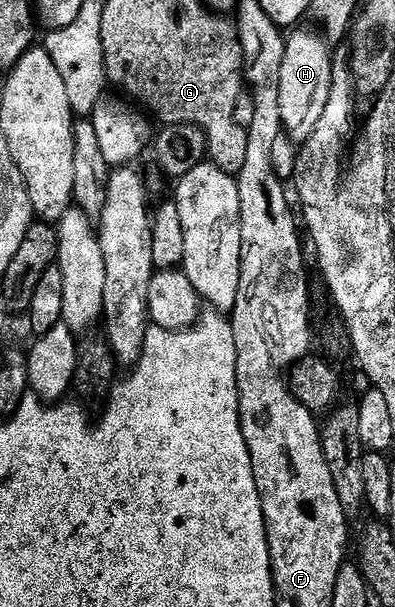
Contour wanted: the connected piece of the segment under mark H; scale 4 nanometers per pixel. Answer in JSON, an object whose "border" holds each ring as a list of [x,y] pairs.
{"border":[[[296,29],[287,36],[282,57],[282,73],[278,81],[278,105],[282,109],[283,134],[293,143],[303,145],[318,127],[318,120],[330,101],[330,85],[334,59],[328,56],[328,47],[320,35]]]}

